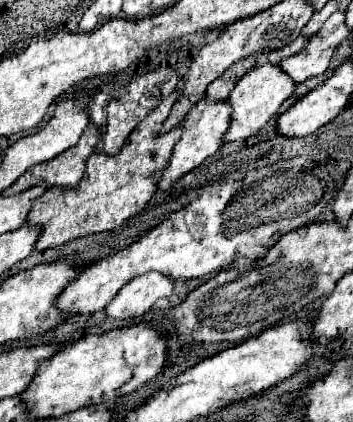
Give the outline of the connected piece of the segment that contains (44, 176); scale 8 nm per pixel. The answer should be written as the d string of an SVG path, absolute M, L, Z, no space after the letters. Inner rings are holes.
M91 120L87 124L87 130L83 132L83 136L79 138L79 142L73 148L67 148L59 156L29 168L17 180L17 192L23 192L35 184L75 188L75 184L83 178L87 160L93 154L99 140L101 140L101 128Z

